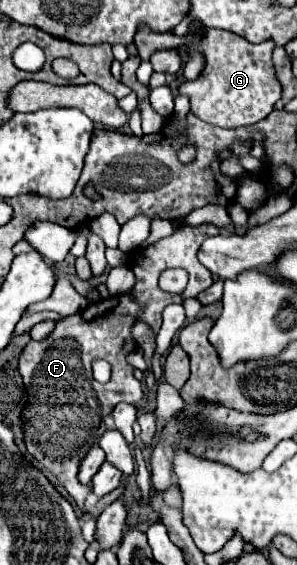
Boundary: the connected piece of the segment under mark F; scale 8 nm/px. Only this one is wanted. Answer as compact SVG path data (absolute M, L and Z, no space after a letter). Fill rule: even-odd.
M207 224L195 228L179 226L173 236L143 248L139 258L129 254L127 264L137 278L131 292L111 300L101 300L83 312L67 316L47 338L41 342L31 340L19 356L19 374L23 384L31 386L31 396L35 398L35 404L31 404L31 420L23 424L27 452L33 454L59 480L81 510L85 508L85 498L91 488L83 486L77 480L77 474L81 460L87 456L87 446L91 450L97 440L97 432L105 432L103 416L109 416L113 406L119 402L135 404L143 396L141 382L133 376L135 368L127 362L127 354L139 348L139 342L131 334L133 324L145 322L151 332L157 334L161 328L161 312L167 304L183 304L185 298L197 298L213 284L211 272L197 260L197 250L205 238L217 234L219 230ZM167 268L185 268L189 272L189 284L183 294L169 294L157 286L159 274ZM99 358L107 360L113 368L107 384L97 382L91 372L93 360Z

